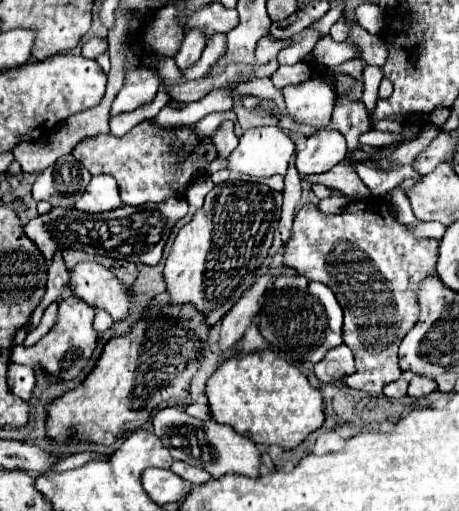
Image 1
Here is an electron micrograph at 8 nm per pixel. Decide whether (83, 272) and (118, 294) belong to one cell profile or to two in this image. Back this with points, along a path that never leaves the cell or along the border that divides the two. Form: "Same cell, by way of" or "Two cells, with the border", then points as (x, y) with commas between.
Same cell, by way of (102, 283)

